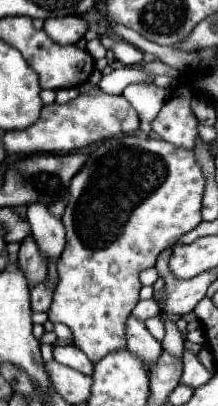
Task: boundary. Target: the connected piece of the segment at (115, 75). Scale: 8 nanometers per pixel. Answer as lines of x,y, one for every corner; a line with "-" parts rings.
124,66
124,68
114,70
112,74
104,74
100,80
100,88
108,94
122,94
122,90
132,82
152,82
152,80
154,78
144,74
140,68

